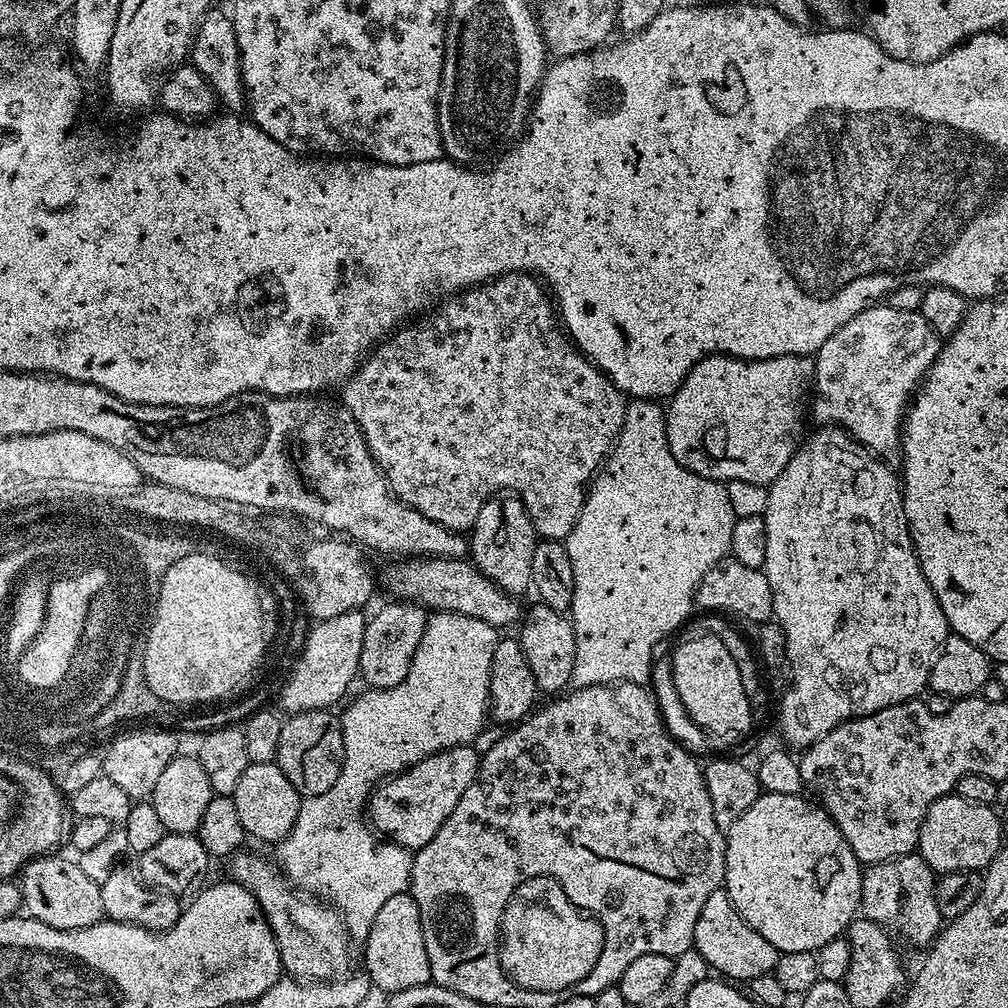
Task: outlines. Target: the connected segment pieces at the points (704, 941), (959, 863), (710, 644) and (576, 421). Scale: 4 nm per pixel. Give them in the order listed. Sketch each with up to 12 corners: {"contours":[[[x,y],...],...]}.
{"contours":[[[723,887],[702,905],[694,951],[732,982],[773,975],[780,957]],[[949,794],[916,843],[933,872],[980,872],[1002,847],[997,809]],[[715,634],[670,656],[674,686],[710,737],[740,740],[753,701]],[[508,272],[344,381],[389,490],[567,541],[625,393]]]}

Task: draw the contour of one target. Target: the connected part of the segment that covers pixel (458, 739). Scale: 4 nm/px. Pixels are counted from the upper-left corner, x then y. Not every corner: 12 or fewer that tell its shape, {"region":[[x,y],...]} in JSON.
{"region":[[432,612],[409,672],[339,717],[344,761],[275,863],[363,942],[413,853],[385,778],[486,726],[498,630]]}

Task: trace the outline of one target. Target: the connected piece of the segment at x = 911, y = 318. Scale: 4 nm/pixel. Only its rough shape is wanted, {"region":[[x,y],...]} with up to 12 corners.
{"region":[[877,303],[814,354],[810,416],[877,458],[940,353]]}

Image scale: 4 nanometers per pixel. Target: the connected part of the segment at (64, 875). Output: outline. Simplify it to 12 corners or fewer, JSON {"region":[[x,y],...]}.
{"region":[[33,860],[18,887],[27,915],[55,929],[104,916],[77,861]]}

